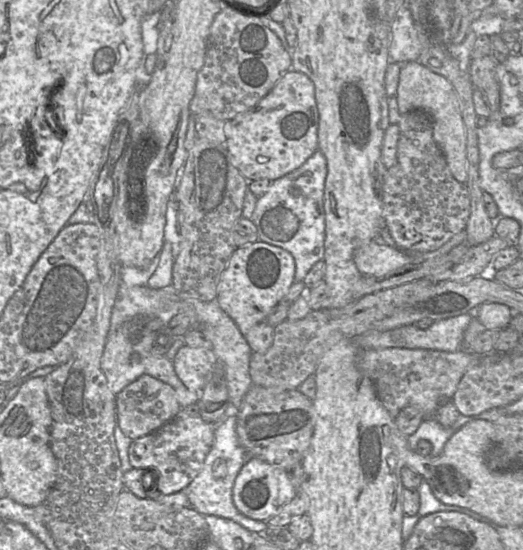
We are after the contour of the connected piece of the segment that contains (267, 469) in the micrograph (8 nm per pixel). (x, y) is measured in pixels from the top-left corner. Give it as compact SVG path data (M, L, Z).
M252 457L243 465L235 479L232 498L236 508L245 516L267 521L290 502L297 491L289 480L285 469L258 457Z

